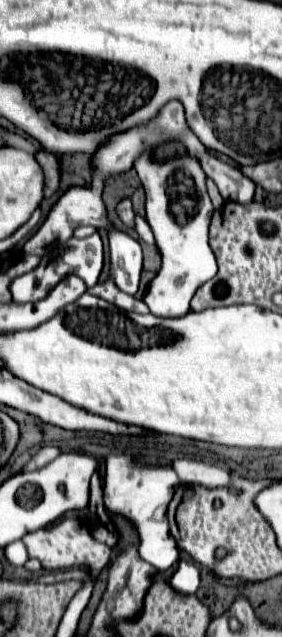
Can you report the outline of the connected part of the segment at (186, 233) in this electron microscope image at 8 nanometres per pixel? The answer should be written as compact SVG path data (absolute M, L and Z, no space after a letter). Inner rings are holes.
M142 154L133 168L145 192L145 218L162 254L162 268L150 282L144 302L154 316L178 318L190 310L190 300L196 288L216 274L216 256L208 244L208 226L214 206L206 194L206 176L200 168L200 162L188 154L178 160L168 160L166 164L152 162L148 154ZM146 158L148 166L144 168Z

